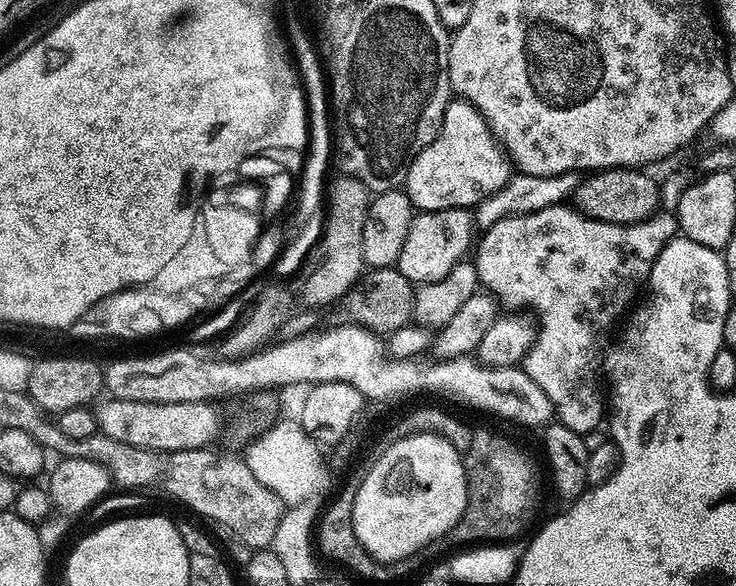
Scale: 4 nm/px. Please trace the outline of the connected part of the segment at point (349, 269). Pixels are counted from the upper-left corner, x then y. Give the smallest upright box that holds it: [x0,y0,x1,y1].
[304,175,370,310]

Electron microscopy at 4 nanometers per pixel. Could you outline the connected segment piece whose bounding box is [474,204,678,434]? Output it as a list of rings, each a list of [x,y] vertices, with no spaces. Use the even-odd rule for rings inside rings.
[[[555,204],[546,210],[538,210],[534,214],[522,214],[521,216],[511,216],[510,218],[502,218],[502,222],[494,222],[494,226],[490,226],[483,233],[484,236],[479,237],[478,243],[474,248],[474,263],[476,265],[476,273],[480,279],[479,287],[485,293],[491,294],[501,305],[504,304],[508,310],[518,310],[514,308],[529,308],[530,311],[536,312],[536,316],[540,319],[540,324],[535,329],[535,340],[529,346],[528,352],[522,361],[524,373],[530,378],[534,378],[534,382],[538,382],[538,386],[542,386],[542,390],[546,394],[546,398],[550,398],[554,409],[554,416],[559,423],[566,425],[570,430],[578,433],[594,431],[601,427],[600,419],[606,416],[606,396],[600,393],[600,376],[602,380],[602,348],[600,352],[600,339],[604,336],[604,331],[623,314],[629,311],[628,303],[636,296],[639,288],[645,287],[648,275],[652,273],[654,262],[658,258],[658,254],[667,246],[671,240],[678,234],[678,221],[671,211],[657,211],[637,224],[611,224],[610,222],[598,222],[591,220],[588,216],[583,216],[581,212],[577,212],[571,206],[564,204]]]

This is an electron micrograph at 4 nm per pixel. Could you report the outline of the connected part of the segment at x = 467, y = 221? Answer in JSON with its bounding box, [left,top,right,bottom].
[394,208,474,286]

